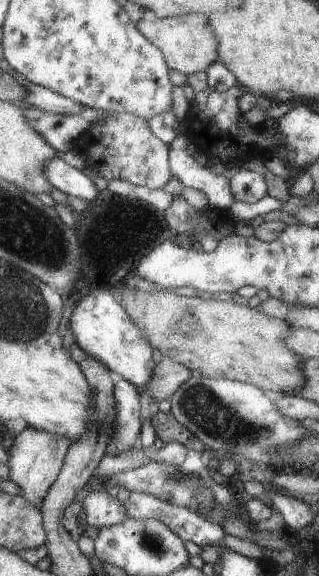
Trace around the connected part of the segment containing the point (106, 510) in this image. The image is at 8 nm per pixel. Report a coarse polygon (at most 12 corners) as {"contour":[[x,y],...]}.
{"contour":[[90,490],[81,501],[89,525],[128,518],[113,490]]}

